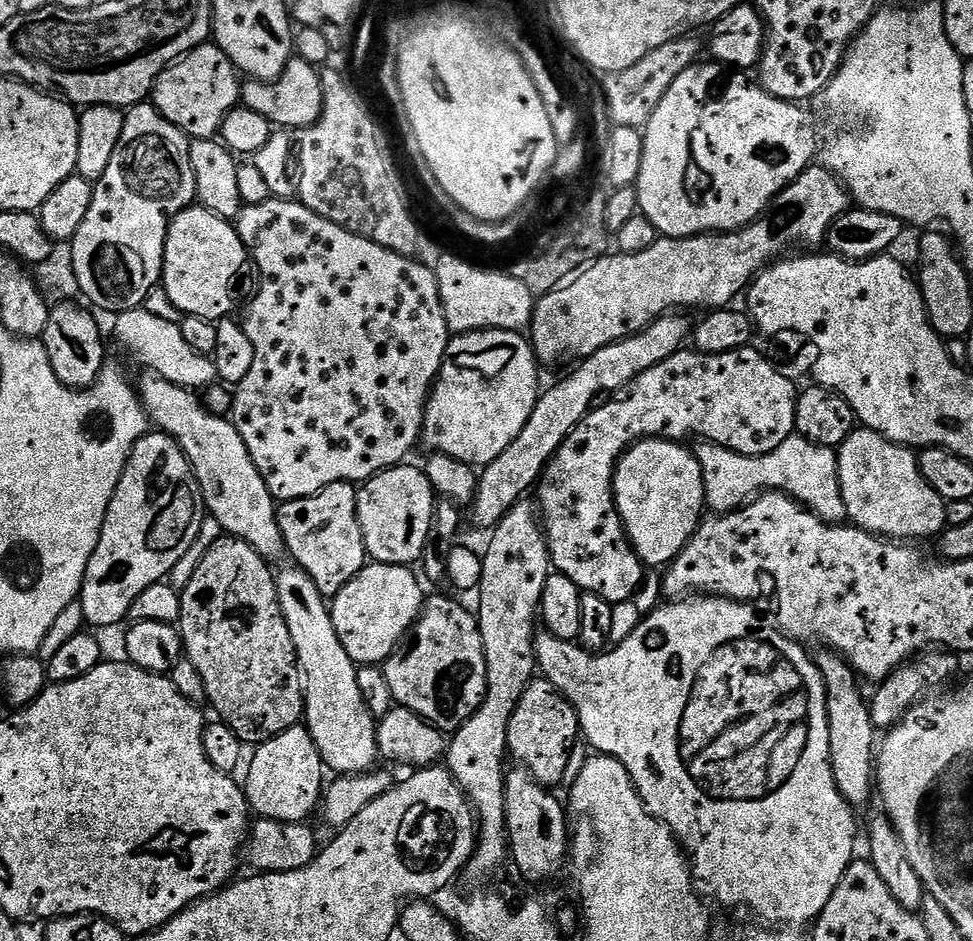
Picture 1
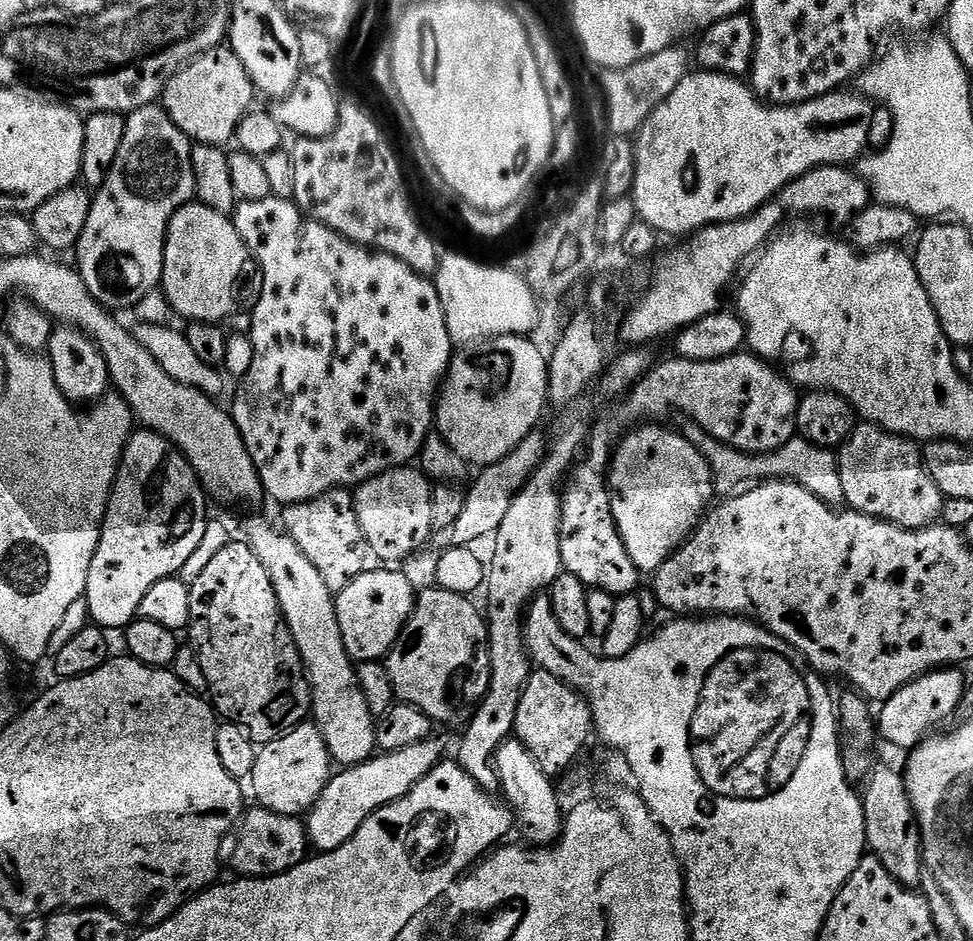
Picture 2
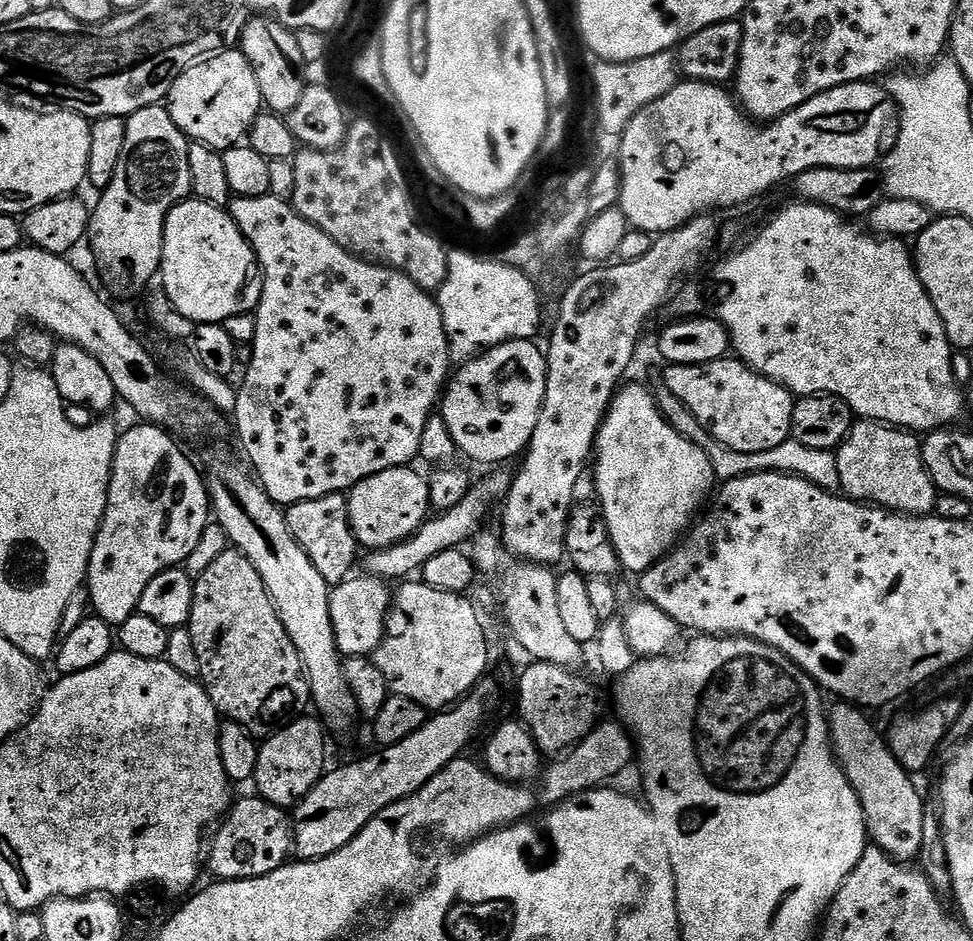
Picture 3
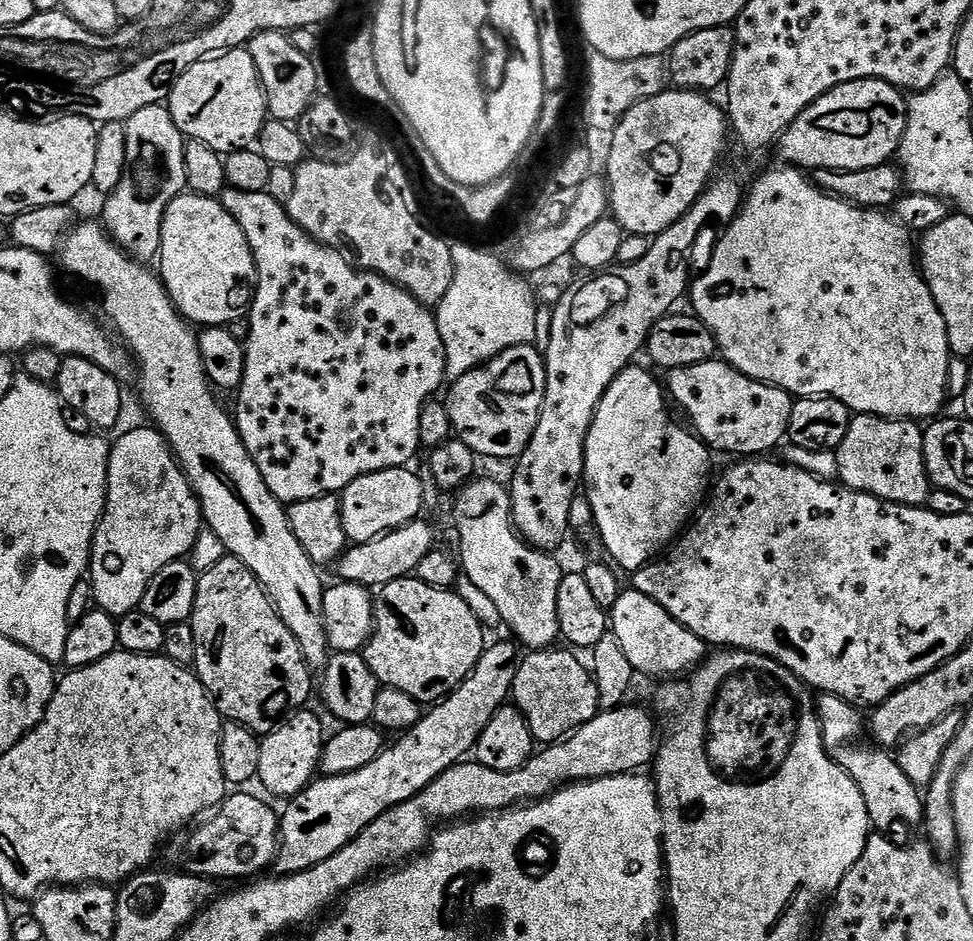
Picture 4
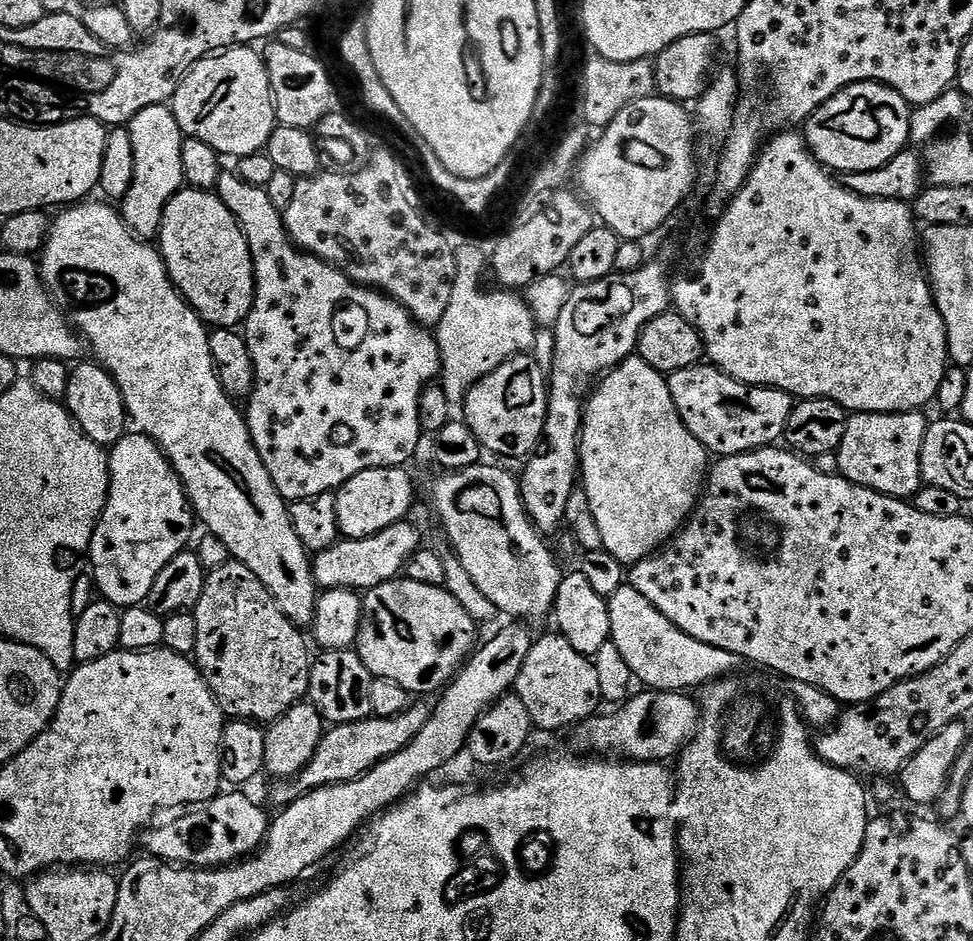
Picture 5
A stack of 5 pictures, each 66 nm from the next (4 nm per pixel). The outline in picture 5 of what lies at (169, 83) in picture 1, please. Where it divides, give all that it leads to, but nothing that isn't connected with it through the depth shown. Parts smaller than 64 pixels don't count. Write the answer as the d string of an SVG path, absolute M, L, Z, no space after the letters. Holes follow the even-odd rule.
M237 46L199 60L188 69L180 81L178 90L172 96L170 107L185 137L193 136L198 142L206 142L221 157L239 158L264 152L268 147L270 134L276 128L276 103L272 97L272 87L263 55L252 46Z

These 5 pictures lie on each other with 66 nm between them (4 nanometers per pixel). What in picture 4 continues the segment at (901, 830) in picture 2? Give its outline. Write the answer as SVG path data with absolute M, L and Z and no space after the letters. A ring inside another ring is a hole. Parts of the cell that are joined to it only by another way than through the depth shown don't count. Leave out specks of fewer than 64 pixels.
M829 692L823 693L816 700L816 713L820 719L824 749L839 768L850 774L858 790L862 790L871 827L876 830L892 830L888 828L895 824L919 825L924 818L921 789L910 782L906 774L902 774L902 766L898 766L895 755L871 743L856 744L856 739L866 732L865 713L856 705L846 702L846 698L838 698Z

